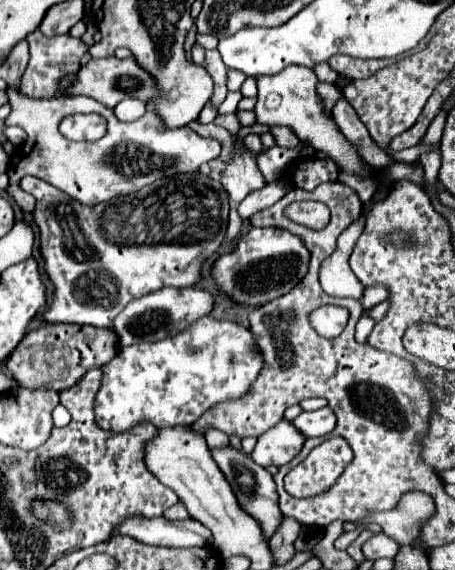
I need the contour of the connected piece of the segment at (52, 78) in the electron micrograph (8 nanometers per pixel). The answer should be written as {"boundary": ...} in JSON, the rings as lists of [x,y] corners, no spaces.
{"boundary":[[[34,30],[32,34],[28,34],[26,42],[30,46],[30,62],[28,62],[26,72],[22,76],[20,92],[24,96],[30,96],[30,98],[50,98],[50,96],[54,96],[58,80],[68,72],[78,72],[80,58],[90,50],[90,46],[86,42],[82,42],[80,38],[72,38],[70,34],[46,38],[44,34],[40,34],[40,30]]]}

